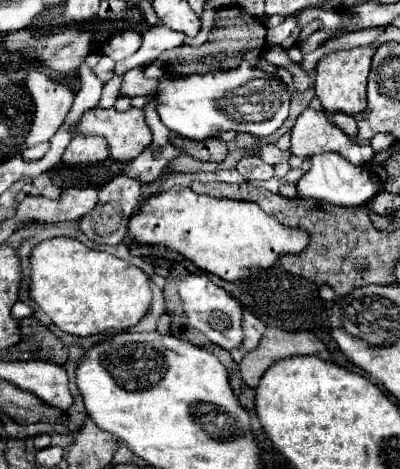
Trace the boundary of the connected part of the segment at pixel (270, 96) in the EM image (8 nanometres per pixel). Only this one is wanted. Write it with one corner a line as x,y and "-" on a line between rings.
241,63
229,71
209,71
205,75
163,75
159,89
159,115
167,129
203,141
221,131
245,131
257,137
267,137
277,131
289,115
291,93
279,79
257,67

